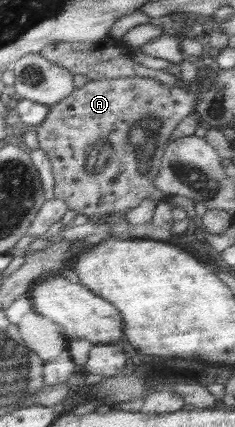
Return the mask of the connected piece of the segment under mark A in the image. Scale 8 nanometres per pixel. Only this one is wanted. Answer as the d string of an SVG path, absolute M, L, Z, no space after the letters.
M123 77L96 81L90 80L85 86L77 87L70 97L63 99L58 104L53 104L50 108L49 116L46 117L46 120L41 125L36 125L35 129L39 146L46 152L51 164L52 174L54 175L54 198L63 200L68 210L76 210L78 214L85 214L85 216L90 217L93 223L97 224L110 224L111 222L125 219L127 212L132 208L137 208L145 198L152 200L155 205L162 201L167 201L168 196L154 185L154 180L159 170L161 170L162 156L170 140L171 133L183 118L193 114L197 106L192 90L193 88L183 89L180 84L175 87L169 87L166 83L161 83L155 78Z

